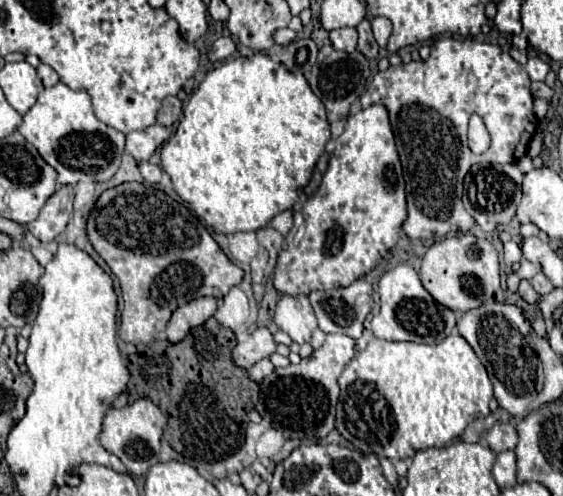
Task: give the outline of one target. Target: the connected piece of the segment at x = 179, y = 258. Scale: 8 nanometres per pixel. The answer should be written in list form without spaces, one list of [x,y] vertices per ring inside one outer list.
[[[137,181],[121,183],[113,189],[103,191],[89,213],[85,231],[93,249],[109,265],[109,269],[121,283],[123,311],[119,335],[127,343],[151,343],[155,339],[155,333],[165,329],[171,313],[177,307],[203,295],[213,295],[219,299],[243,279],[243,269],[227,259],[215,239],[187,207],[183,207],[163,191],[155,187],[145,187]]]

